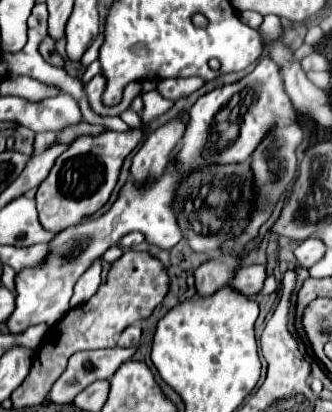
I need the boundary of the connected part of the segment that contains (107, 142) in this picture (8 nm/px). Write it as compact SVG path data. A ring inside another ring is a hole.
M149 91L143 93L143 111L141 111L141 121L143 127L127 129L127 131L103 131L99 135L81 135L75 139L75 143L55 161L49 177L39 185L35 201L37 201L37 211L39 211L39 221L47 231L59 233L71 225L81 223L85 217L93 215L99 211L111 191L117 185L119 169L123 165L123 159L139 145L143 139L143 131L149 127L153 119L159 115L167 113L173 107L171 99L165 99L159 91Z

